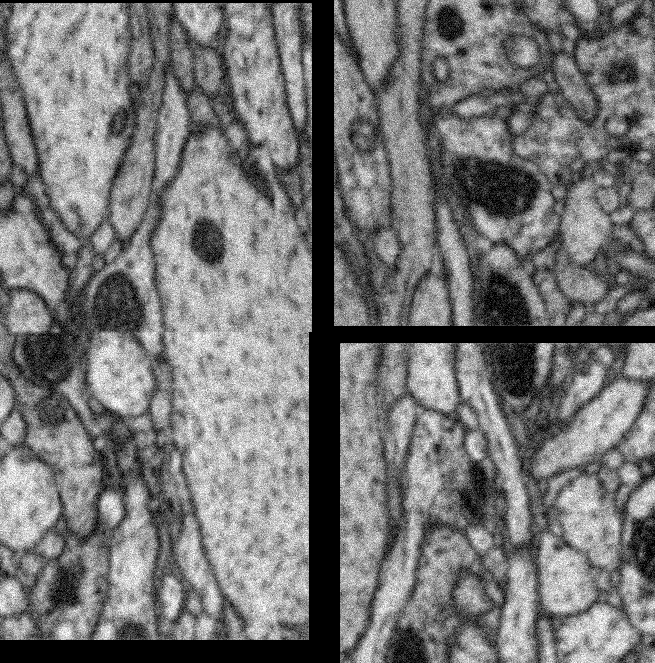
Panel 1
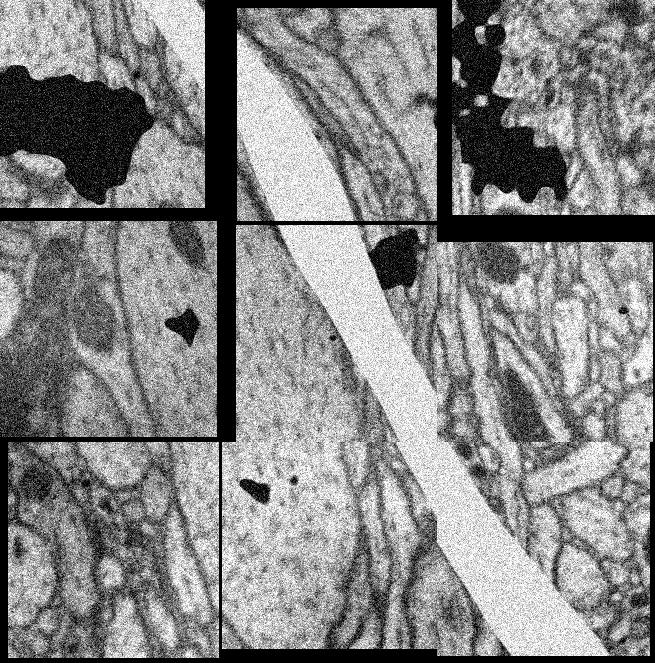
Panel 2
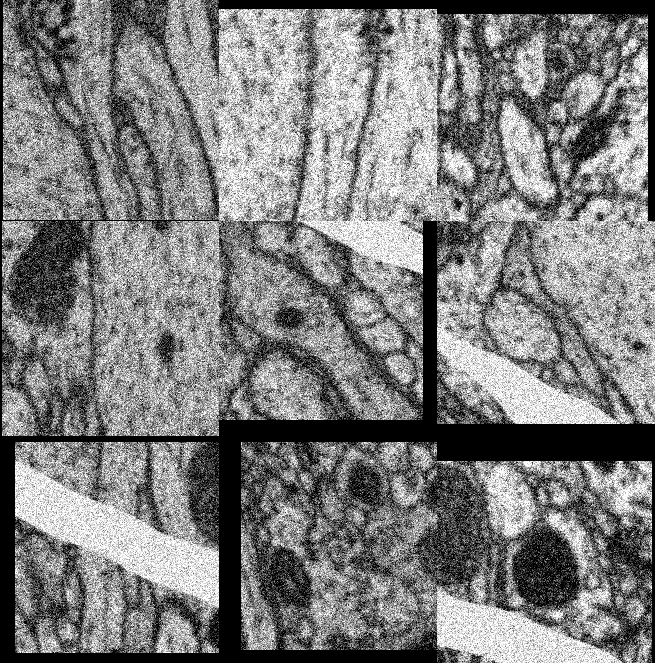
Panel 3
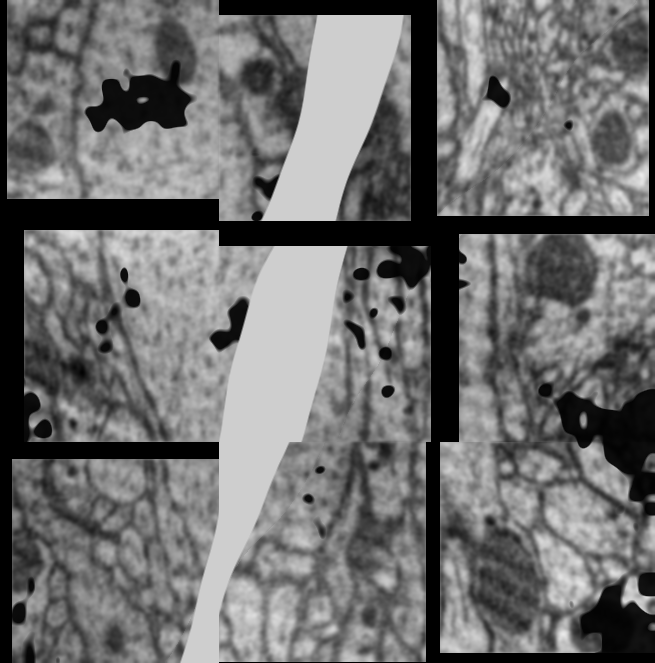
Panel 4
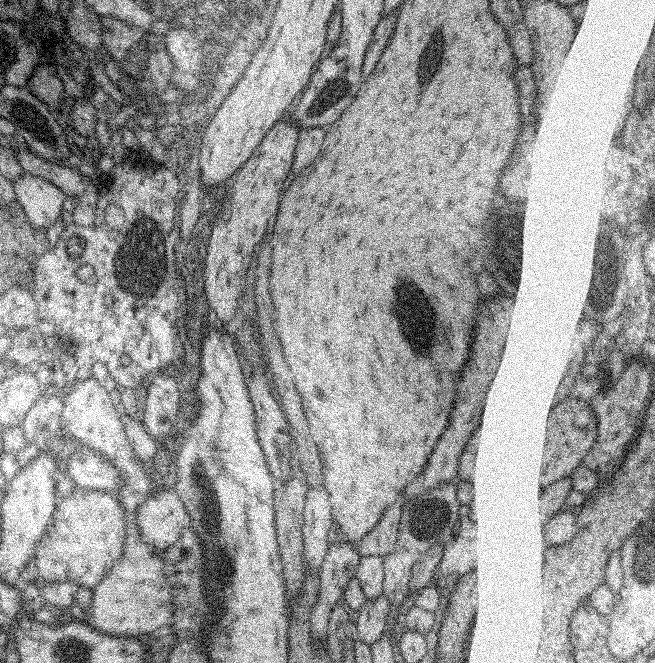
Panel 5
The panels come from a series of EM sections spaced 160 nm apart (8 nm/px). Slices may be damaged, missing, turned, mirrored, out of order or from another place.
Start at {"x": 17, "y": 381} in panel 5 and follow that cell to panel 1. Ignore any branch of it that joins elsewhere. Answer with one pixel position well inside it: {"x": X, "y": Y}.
{"x": 652, "y": 348}

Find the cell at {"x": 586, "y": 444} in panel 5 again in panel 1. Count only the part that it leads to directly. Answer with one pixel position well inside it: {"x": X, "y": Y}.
{"x": 120, "y": 377}

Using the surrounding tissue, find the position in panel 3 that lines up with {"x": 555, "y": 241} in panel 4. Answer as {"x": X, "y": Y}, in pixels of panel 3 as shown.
{"x": 270, "y": 559}

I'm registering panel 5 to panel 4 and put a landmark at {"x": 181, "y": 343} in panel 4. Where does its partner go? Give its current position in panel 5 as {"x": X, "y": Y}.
{"x": 393, "y": 303}

